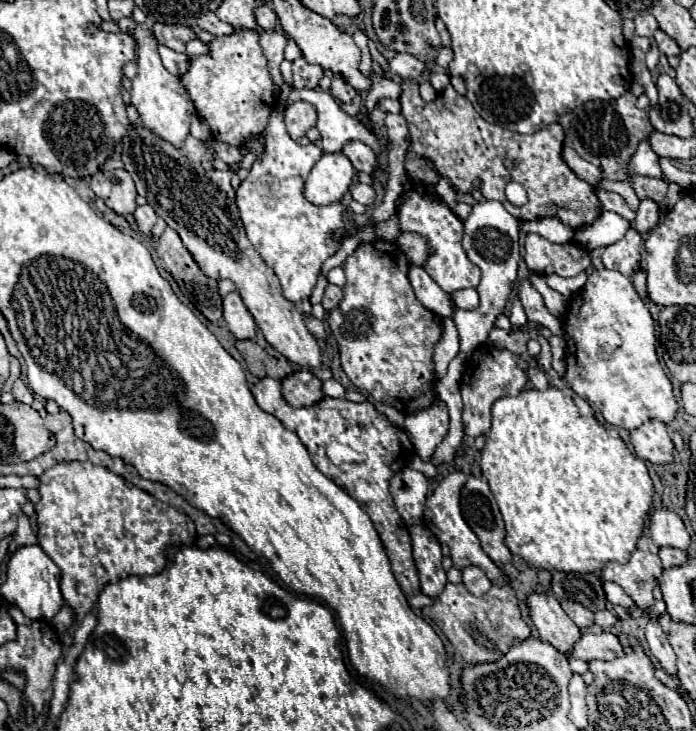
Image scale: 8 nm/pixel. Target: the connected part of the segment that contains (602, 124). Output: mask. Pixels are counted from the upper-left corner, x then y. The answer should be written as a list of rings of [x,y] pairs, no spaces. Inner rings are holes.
[[[626,92],[618,100],[586,102],[584,106],[574,108],[572,112],[566,112],[564,116],[560,116],[558,124],[564,128],[564,134],[566,134],[564,146],[570,146],[572,150],[576,150],[578,156],[588,160],[590,164],[598,164],[606,180],[628,182],[640,200],[650,198],[650,200],[662,202],[668,188],[666,180],[648,178],[648,176],[628,176],[628,166],[626,166],[628,160],[636,152],[638,142],[648,138],[652,132],[648,114],[636,108],[636,96]]]

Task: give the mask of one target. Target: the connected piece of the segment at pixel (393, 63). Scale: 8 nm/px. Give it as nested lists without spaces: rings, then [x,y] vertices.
[[[396,54],[390,60],[390,70],[394,74],[394,78],[402,78],[402,80],[418,80],[422,76],[422,72],[426,70],[424,62],[420,62],[416,56],[412,54]]]

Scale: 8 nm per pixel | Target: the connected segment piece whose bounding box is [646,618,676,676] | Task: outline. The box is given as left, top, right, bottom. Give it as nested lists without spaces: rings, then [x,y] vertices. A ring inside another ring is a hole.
[[[650,618],[648,626],[646,626],[646,640],[648,640],[650,654],[660,662],[660,666],[670,676],[676,676],[676,654],[674,654],[672,646],[668,644],[668,638],[662,632],[662,628],[660,628],[656,618]]]

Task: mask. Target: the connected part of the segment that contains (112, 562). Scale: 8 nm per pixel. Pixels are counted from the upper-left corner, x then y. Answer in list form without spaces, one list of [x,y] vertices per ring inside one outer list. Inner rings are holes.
[[[92,462],[56,464],[46,470],[44,476],[40,476],[38,490],[42,494],[42,500],[36,504],[40,522],[38,544],[60,566],[60,590],[66,604],[76,612],[78,622],[92,610],[96,592],[100,592],[100,588],[104,588],[108,582],[118,582],[126,576],[160,574],[168,562],[168,546],[180,548],[196,544],[196,530],[190,516],[178,512],[170,504],[160,502],[104,466],[96,466]]]

